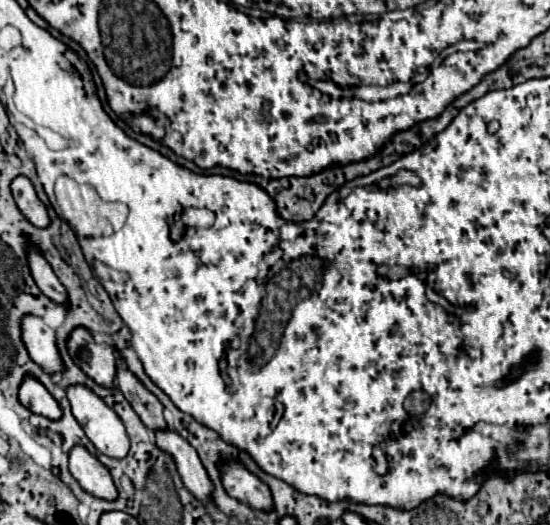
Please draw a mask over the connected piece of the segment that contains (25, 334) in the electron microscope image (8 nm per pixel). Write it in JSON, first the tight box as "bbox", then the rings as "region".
{"bbox":[22,317,64,375],"region":[[[40,317],[22,319],[22,339],[26,341],[26,349],[32,361],[40,365],[48,375],[56,375],[64,371],[54,329],[50,329]]]}

